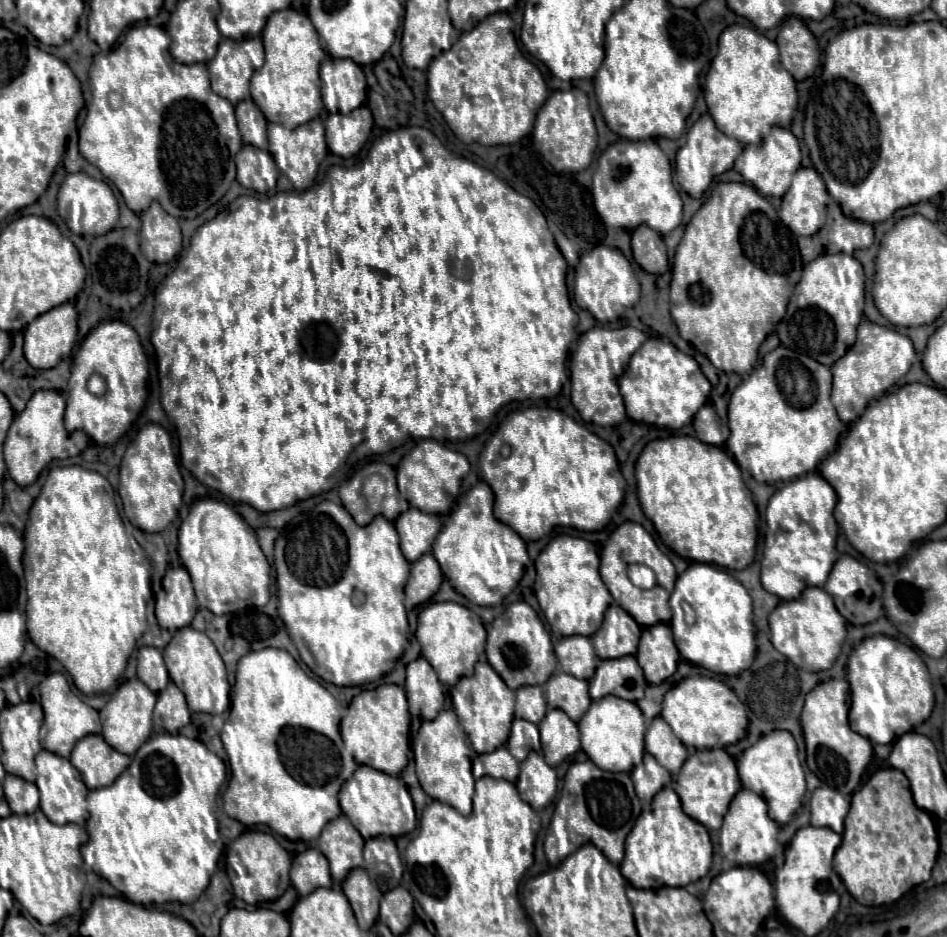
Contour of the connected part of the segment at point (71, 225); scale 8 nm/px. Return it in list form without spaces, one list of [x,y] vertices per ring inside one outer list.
[[[70,173],[58,191],[58,215],[64,219],[68,229],[76,235],[106,235],[118,221],[118,203],[112,189],[104,181],[96,181],[86,173]]]

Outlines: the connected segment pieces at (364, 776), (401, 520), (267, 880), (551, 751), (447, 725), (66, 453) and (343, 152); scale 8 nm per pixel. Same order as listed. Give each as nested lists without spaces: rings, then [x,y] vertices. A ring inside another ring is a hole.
[[[360,765],[352,779],[342,785],[338,797],[342,813],[350,819],[350,823],[354,823],[364,839],[372,839],[376,835],[400,837],[414,831],[418,824],[414,802],[402,779],[374,771],[372,767]]]
[[[414,507],[404,511],[394,521],[394,525],[400,535],[402,553],[410,563],[430,551],[440,527],[442,527],[438,515],[426,515]]]
[[[246,831],[230,844],[226,854],[226,873],[229,877],[233,894],[246,903],[266,903],[278,899],[290,885],[288,871],[292,856],[278,845],[278,841],[260,831]]]
[[[548,711],[538,729],[542,739],[542,751],[550,767],[560,765],[568,755],[574,755],[580,749],[578,725],[564,711]]]
[[[442,709],[434,721],[424,721],[416,738],[412,741],[415,770],[422,789],[432,797],[462,815],[472,811],[474,795],[474,776],[472,775],[472,751],[466,741],[466,733],[458,723],[452,709]]]
[[[36,391],[26,409],[12,421],[6,443],[4,443],[4,459],[10,477],[20,485],[28,487],[30,483],[36,481],[40,471],[52,461],[52,459],[66,459],[80,455],[88,443],[90,437],[84,431],[66,431],[64,427],[64,407],[66,401],[58,391]]]
[[[363,105],[347,115],[329,114],[324,125],[326,125],[328,149],[334,155],[348,159],[354,157],[366,143],[373,128],[373,117],[370,109]]]

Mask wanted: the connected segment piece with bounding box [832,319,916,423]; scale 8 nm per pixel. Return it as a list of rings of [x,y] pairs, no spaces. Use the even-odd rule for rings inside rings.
[[[862,319],[862,323],[858,325],[858,339],[854,347],[832,365],[834,375],[832,403],[838,411],[840,421],[844,423],[856,421],[870,399],[888,391],[898,379],[902,379],[910,371],[914,357],[916,357],[914,345],[906,335]]]

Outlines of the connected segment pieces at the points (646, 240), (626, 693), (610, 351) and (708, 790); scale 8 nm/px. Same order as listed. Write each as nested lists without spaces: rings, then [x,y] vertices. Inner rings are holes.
[[[646,225],[632,231],[632,253],[636,263],[648,273],[660,275],[668,269],[666,245],[662,237]]]
[[[632,655],[602,661],[594,679],[590,679],[592,699],[618,695],[620,699],[626,701],[638,701],[644,697],[644,689],[646,689],[644,673]]]
[[[594,327],[578,339],[576,353],[570,361],[570,381],[572,381],[572,403],[584,421],[602,427],[620,425],[622,421],[626,421],[626,411],[616,379],[622,375],[626,363],[630,361],[634,351],[638,351],[644,339],[646,335],[634,327],[622,327],[622,329]]]
[[[724,749],[696,751],[682,765],[678,781],[676,781],[676,793],[682,801],[684,813],[690,815],[694,821],[702,823],[706,829],[714,829],[714,831],[718,831],[718,827],[722,825],[728,805],[730,805],[732,797],[740,791],[740,787],[742,785],[738,779],[736,763]]]

